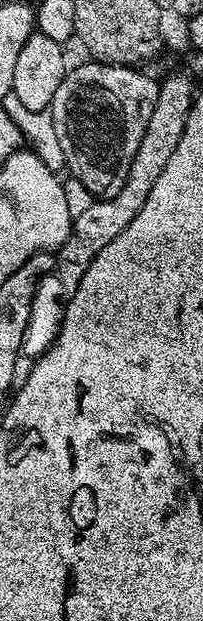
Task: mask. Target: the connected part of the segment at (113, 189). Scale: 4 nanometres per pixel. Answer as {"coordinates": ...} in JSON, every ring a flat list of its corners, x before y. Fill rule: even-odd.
{"coordinates":[[93,59,86,60,85,65,77,69,69,68,58,86,51,101,55,134,65,156,66,169,71,176,81,181,86,191,96,199,113,197,122,191,128,178,130,163,138,155,138,143,146,135,146,123,150,123,150,111,158,103,160,81,139,73,140,69,127,65,107,65]]}

